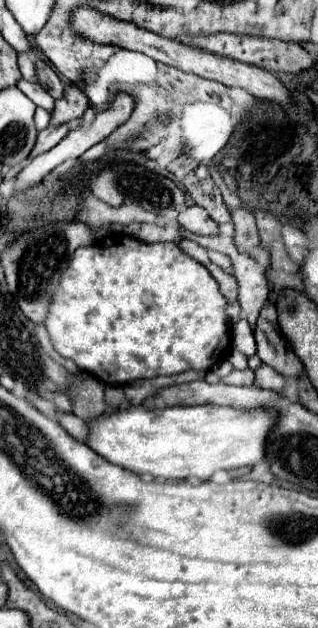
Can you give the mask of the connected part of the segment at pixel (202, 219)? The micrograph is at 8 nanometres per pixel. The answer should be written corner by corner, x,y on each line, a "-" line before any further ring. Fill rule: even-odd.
192,205
192,207
184,209
184,211
180,211
180,213
178,213
178,223
180,223
186,231
190,231
190,233
194,233
194,235
218,235
218,233
220,233
218,225
216,225
216,223
210,219
210,215
208,215
202,207
198,207
198,205

